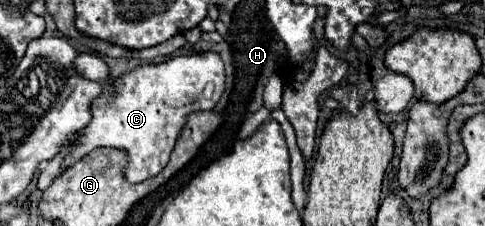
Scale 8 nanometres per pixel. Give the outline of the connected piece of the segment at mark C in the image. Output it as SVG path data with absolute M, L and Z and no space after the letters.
M205 51L179 55L157 65L143 65L115 79L117 97L113 99L111 83L105 93L93 101L93 119L79 135L75 151L65 159L65 167L93 151L95 147L119 147L127 151L129 167L125 175L131 183L141 183L163 171L173 151L175 139L193 111L213 109L225 91L225 65L219 53Z

